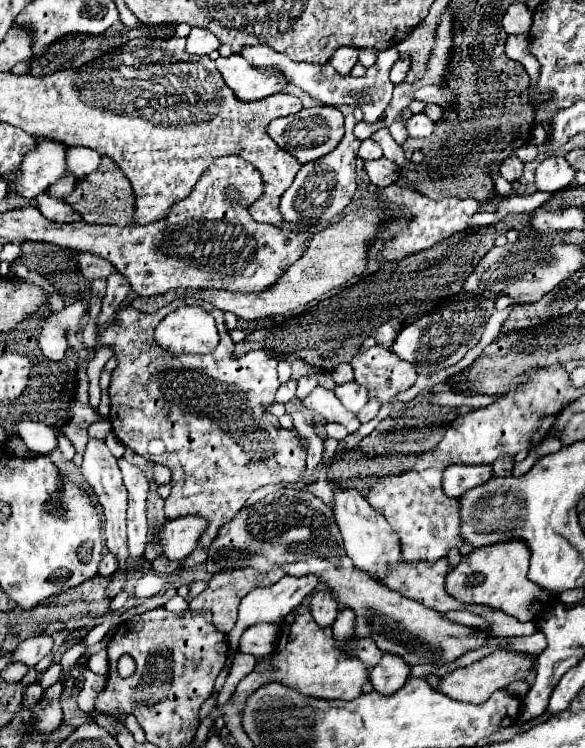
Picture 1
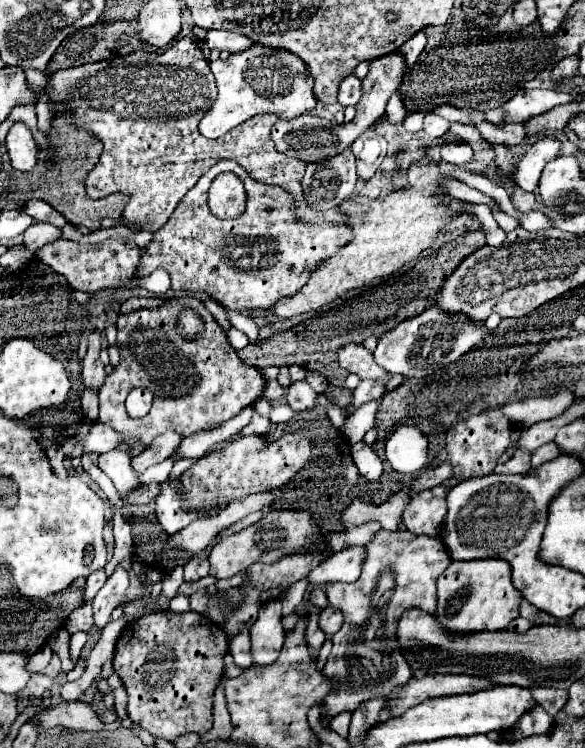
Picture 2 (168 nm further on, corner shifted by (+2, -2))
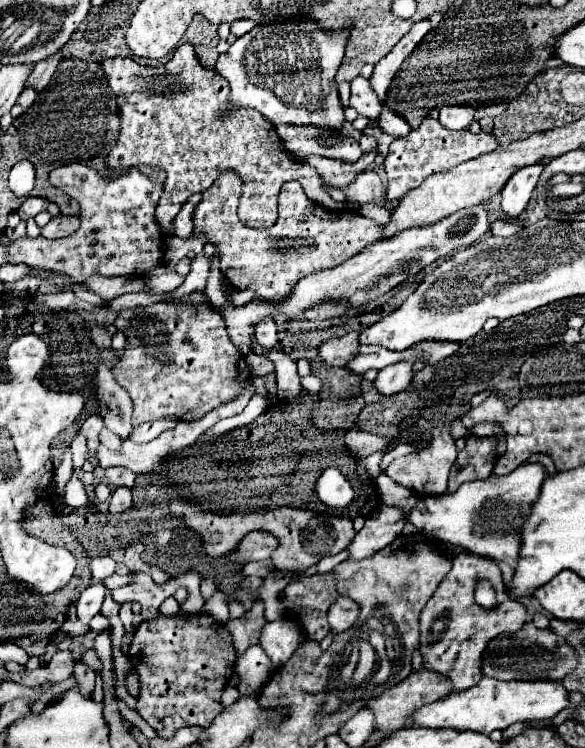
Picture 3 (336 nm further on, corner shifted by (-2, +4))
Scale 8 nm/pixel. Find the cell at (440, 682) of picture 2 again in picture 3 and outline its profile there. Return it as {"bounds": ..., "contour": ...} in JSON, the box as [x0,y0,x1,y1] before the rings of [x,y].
{"bounds":[367,670,451,732],"contour":[[[417,670],[417,672],[411,672],[409,678],[405,678],[397,686],[385,690],[377,698],[371,698],[367,702],[367,708],[373,710],[373,714],[375,714],[375,728],[379,728],[381,732],[395,732],[395,730],[405,726],[407,718],[415,710],[419,710],[425,704],[431,704],[435,700],[445,698],[449,692],[451,690],[449,690],[449,680],[447,678],[441,678],[437,672],[431,672],[431,670]]]}

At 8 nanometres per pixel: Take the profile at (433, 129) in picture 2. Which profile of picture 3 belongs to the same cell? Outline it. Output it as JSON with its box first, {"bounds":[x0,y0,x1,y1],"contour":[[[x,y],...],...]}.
{"bounds":[439,106,475,130],"contour":[[[445,106],[439,112],[439,122],[449,130],[465,130],[473,122],[475,108],[469,106]]]}

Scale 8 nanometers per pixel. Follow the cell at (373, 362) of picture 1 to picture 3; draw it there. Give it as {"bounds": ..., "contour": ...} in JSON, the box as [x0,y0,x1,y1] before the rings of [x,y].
{"bounds":[317,332,359,366],"contour":[[[349,332],[345,336],[341,336],[341,338],[331,338],[331,340],[323,342],[317,348],[321,360],[327,366],[343,366],[343,364],[347,364],[355,356],[355,352],[359,348],[357,338],[359,338],[359,332]]]}

